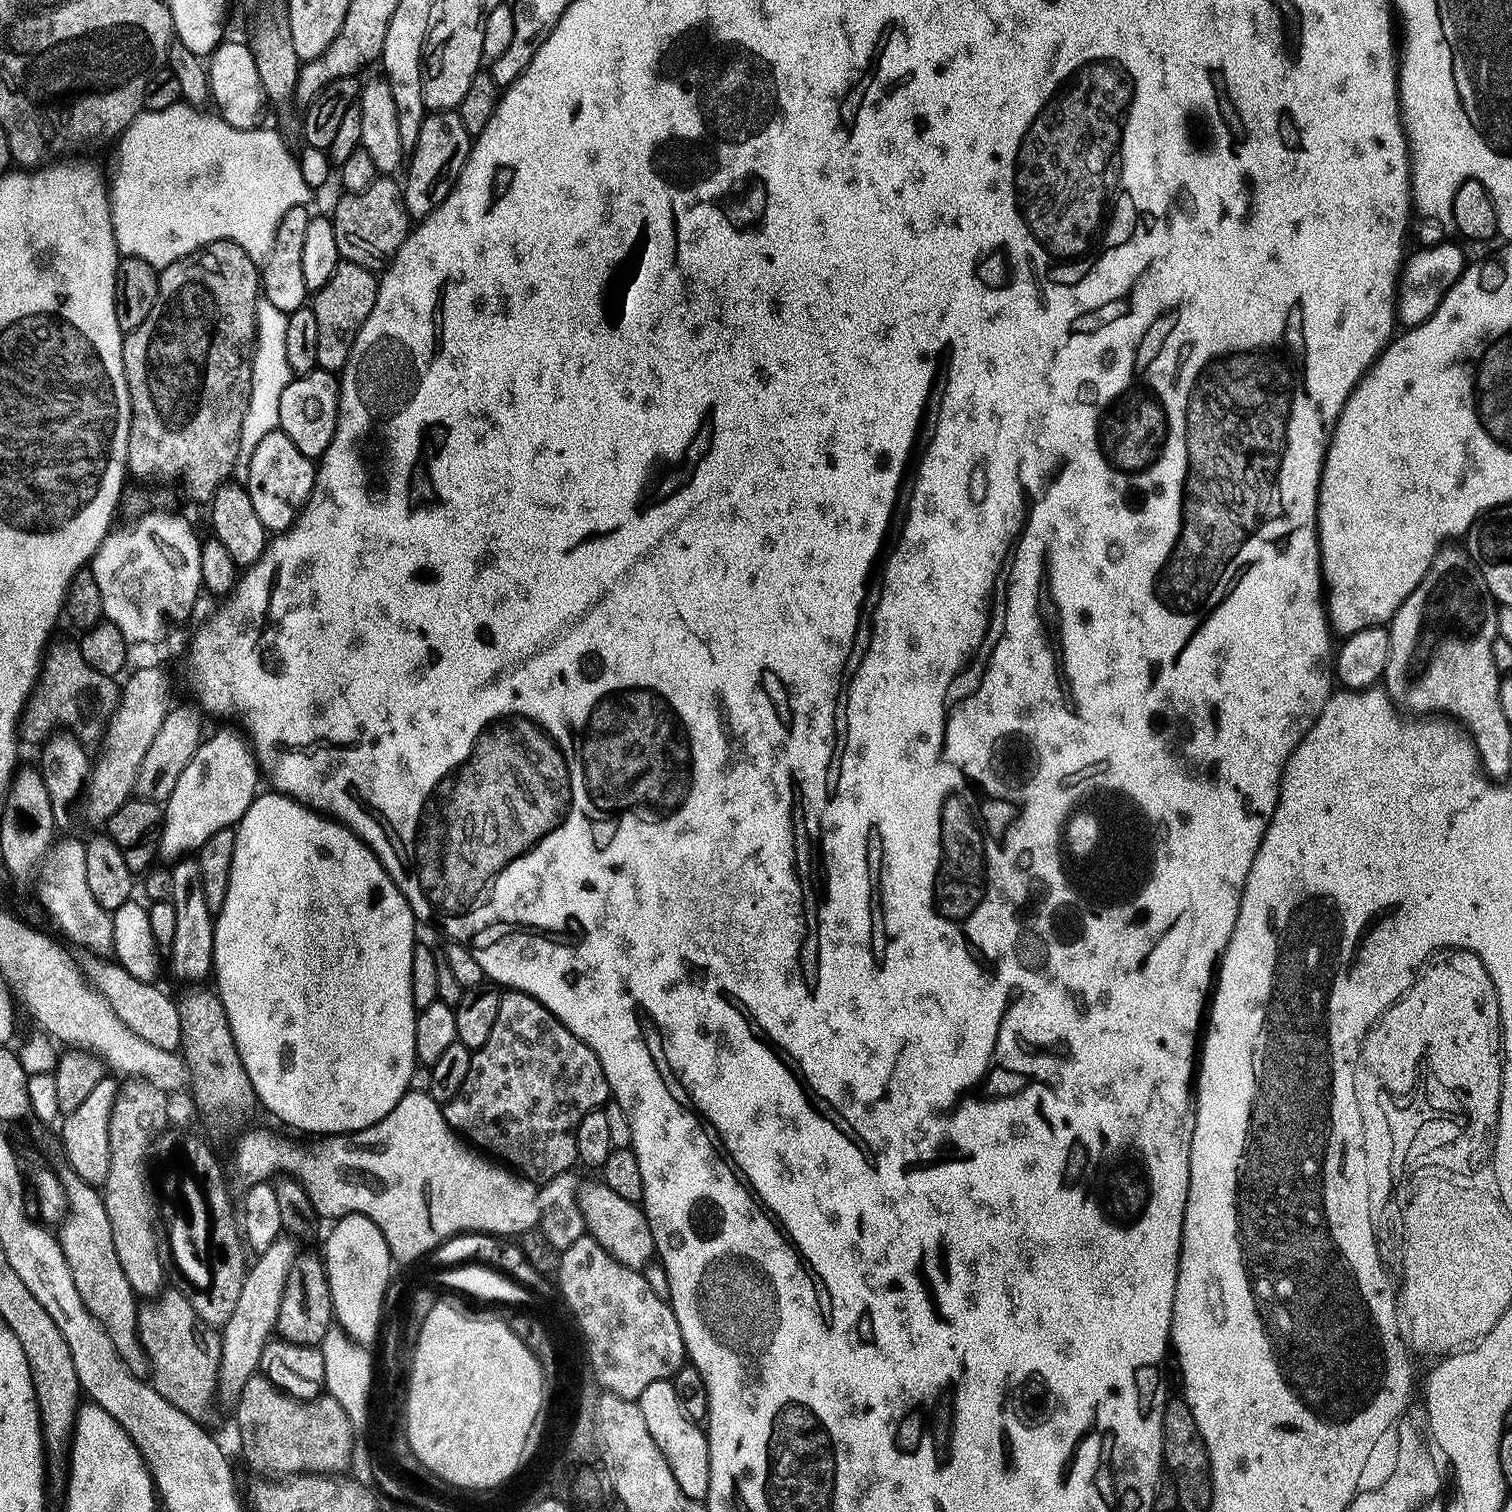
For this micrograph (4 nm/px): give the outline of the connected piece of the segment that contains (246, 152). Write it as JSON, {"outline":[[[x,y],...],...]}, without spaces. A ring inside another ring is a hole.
{"outline":[[[183,102],[157,112],[144,110],[139,116],[132,119],[132,123],[124,129],[119,137],[118,143],[120,145],[116,148],[116,161],[112,164],[112,176],[110,172],[110,199],[112,201],[112,225],[114,226],[116,247],[124,256],[137,256],[150,262],[152,268],[159,270],[165,268],[170,262],[206,246],[212,240],[229,240],[242,246],[242,250],[246,250],[246,254],[250,254],[252,260],[263,262],[270,254],[274,244],[274,234],[278,228],[278,222],[282,220],[282,214],[293,208],[295,204],[307,205],[308,199],[314,196],[313,189],[309,188],[302,178],[302,170],[297,159],[293,155],[290,156],[289,150],[284,146],[283,138],[274,129],[264,128],[265,126],[235,129],[234,126],[230,126],[222,120],[219,115],[207,116],[206,113],[207,111],[194,108],[191,104]]]}

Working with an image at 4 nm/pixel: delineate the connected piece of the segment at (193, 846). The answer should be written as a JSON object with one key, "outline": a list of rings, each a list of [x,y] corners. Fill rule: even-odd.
{"outline":[[[220,728],[213,736],[211,733],[201,740],[194,758],[186,762],[186,770],[182,770],[178,777],[174,794],[170,794],[163,805],[164,822],[160,829],[158,853],[161,861],[175,862],[195,853],[210,834],[218,834],[218,830],[239,824],[256,799],[256,783],[261,783],[262,773],[247,735],[236,728]]]}

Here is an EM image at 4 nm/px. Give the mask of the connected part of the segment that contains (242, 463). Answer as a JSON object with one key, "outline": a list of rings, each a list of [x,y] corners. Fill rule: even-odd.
{"outline":[[[263,296],[256,302],[256,348],[252,355],[250,403],[246,408],[239,434],[238,458],[236,459],[233,479],[237,483],[247,483],[249,464],[254,449],[266,434],[279,427],[280,397],[291,381],[289,362],[286,359],[286,322],[287,313],[273,306]]]}

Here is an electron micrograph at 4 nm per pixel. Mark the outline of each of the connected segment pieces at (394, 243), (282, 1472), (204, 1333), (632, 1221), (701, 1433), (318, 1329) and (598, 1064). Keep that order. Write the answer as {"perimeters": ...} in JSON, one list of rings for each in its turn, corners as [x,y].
{"perimeters":[[[[388,174],[377,175],[361,192],[342,195],[336,209],[330,212],[334,242],[338,242],[341,261],[349,260],[363,268],[380,270],[398,254],[410,231],[410,217],[399,179]]],[[[257,1374],[248,1379],[246,1386],[242,1386],[240,1391],[240,1398],[238,1407],[240,1409],[236,1412],[236,1428],[240,1431],[240,1448],[244,1451],[244,1460],[253,1468],[256,1474],[271,1474],[276,1478],[287,1478],[297,1474],[340,1474],[343,1473],[343,1468],[348,1468],[352,1464],[352,1447],[354,1445],[354,1438],[348,1433],[350,1424],[344,1417],[344,1412],[341,1410],[338,1402],[327,1394],[321,1394],[315,1400],[299,1400],[293,1396],[288,1396],[281,1388],[276,1388],[263,1374]]],[[[179,1287],[170,1288],[155,1298],[145,1299],[137,1307],[136,1329],[148,1356],[152,1388],[158,1390],[170,1406],[178,1406],[178,1410],[191,1420],[204,1422],[212,1408],[212,1399],[218,1396],[218,1370],[222,1356],[220,1332],[198,1318],[194,1306],[190,1306]]],[[[585,1179],[580,1185],[580,1209],[587,1235],[594,1237],[596,1244],[622,1262],[622,1266],[644,1270],[651,1260],[653,1263],[656,1256],[654,1234],[650,1234],[650,1222],[639,1203],[625,1200],[599,1179]]],[[[659,1380],[646,1386],[638,1403],[642,1419],[646,1422],[646,1430],[650,1430],[650,1438],[654,1438],[658,1450],[662,1450],[662,1458],[666,1458],[666,1466],[670,1466],[670,1474],[674,1474],[674,1482],[678,1482],[682,1494],[691,1500],[707,1501],[710,1490],[708,1438],[705,1429],[683,1412],[673,1381]]],[[[301,1251],[290,1266],[290,1274],[286,1274],[286,1286],[278,1306],[275,1331],[279,1339],[289,1340],[292,1344],[320,1346],[333,1326],[332,1295],[321,1253]]],[[[508,990],[501,995],[498,1002],[498,1018],[494,1021],[493,1028],[490,1029],[490,1038],[486,1038],[484,1045],[475,1049],[472,1053],[470,1070],[466,1074],[466,1082],[462,1082],[462,1090],[458,1090],[458,1094],[454,1094],[454,1098],[450,1098],[448,1103],[443,1105],[443,1109],[446,1122],[453,1132],[463,1137],[465,1141],[471,1142],[477,1149],[491,1154],[497,1161],[503,1162],[509,1169],[515,1170],[523,1176],[524,1179],[543,1182],[569,1171],[577,1163],[576,1131],[578,1130],[578,1122],[582,1122],[582,1118],[592,1109],[607,1105],[609,1100],[610,1093],[606,1074],[602,1070],[602,1062],[598,1058],[598,1054],[594,1054],[594,1050],[590,1050],[590,1046],[586,1042],[582,1042],[582,1038],[578,1038],[572,1033],[554,1013],[546,1010],[546,1006],[542,1006],[542,1002],[538,1002],[533,996],[525,992]]]]}

